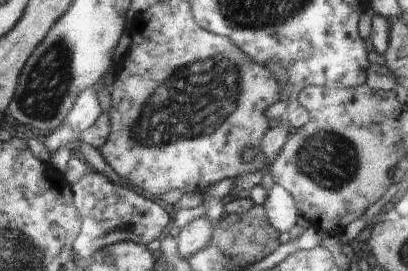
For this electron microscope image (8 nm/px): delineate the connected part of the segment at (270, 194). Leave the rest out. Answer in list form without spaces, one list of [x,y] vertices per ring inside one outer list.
[[[274,184],[266,190],[263,207],[269,223],[279,232],[290,231],[297,223],[301,222],[301,216],[295,207],[294,199],[281,187]]]

